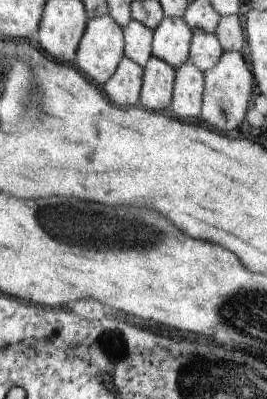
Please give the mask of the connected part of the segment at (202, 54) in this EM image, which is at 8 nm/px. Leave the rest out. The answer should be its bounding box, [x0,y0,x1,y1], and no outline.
[189,31,225,72]

